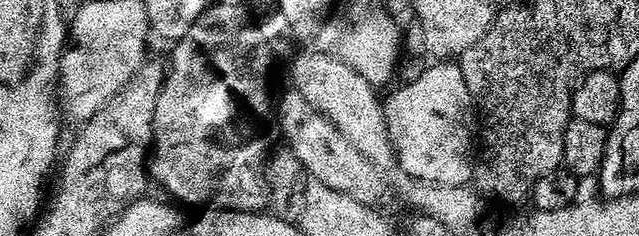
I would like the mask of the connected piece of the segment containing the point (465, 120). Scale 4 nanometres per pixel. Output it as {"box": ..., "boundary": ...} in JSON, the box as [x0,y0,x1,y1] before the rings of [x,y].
{"box":[389,62,473,188],"boundary":[[[435,62],[432,68],[427,68],[424,72],[419,72],[408,84],[403,84],[400,88],[395,88],[391,92],[391,132],[389,128],[389,147],[393,153],[394,163],[399,163],[398,171],[404,176],[410,176],[412,180],[417,180],[425,184],[440,184],[441,186],[453,186],[462,188],[470,185],[473,180],[473,101],[464,79],[460,76],[458,63],[455,62]]]}

